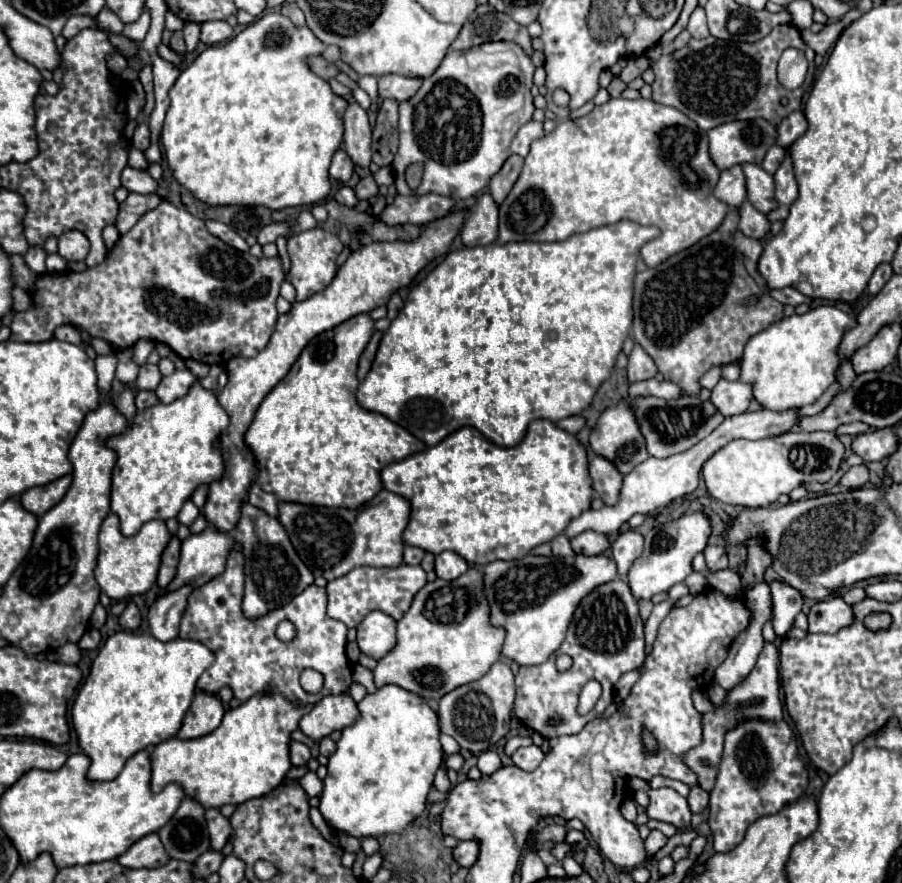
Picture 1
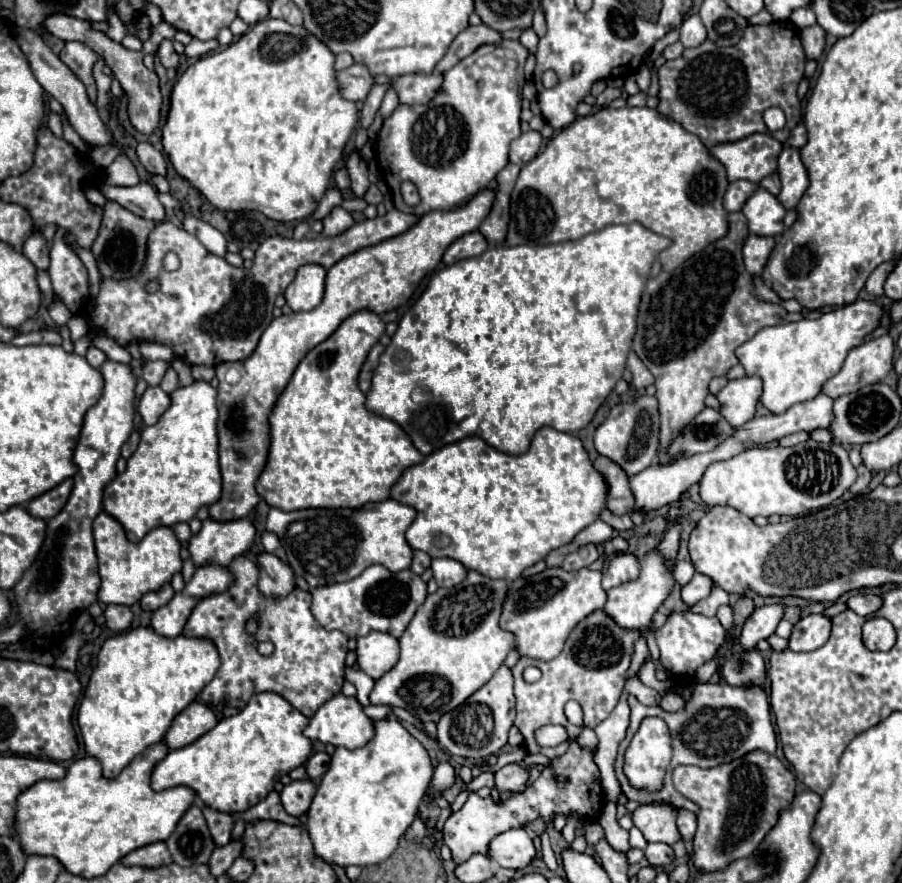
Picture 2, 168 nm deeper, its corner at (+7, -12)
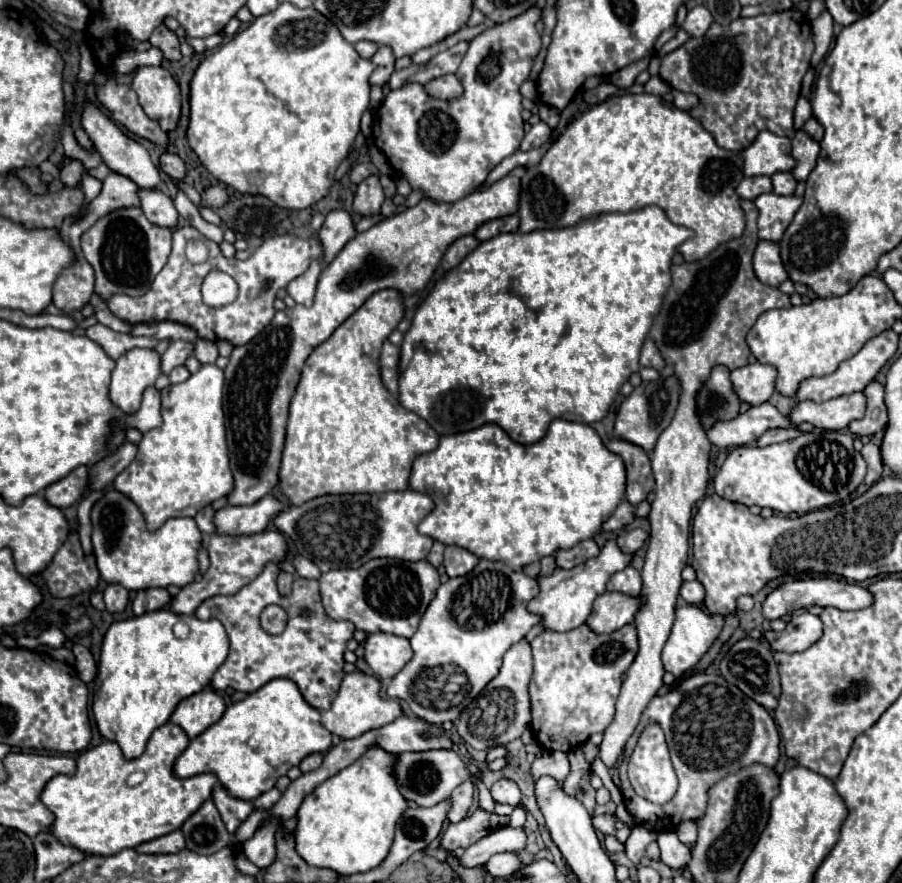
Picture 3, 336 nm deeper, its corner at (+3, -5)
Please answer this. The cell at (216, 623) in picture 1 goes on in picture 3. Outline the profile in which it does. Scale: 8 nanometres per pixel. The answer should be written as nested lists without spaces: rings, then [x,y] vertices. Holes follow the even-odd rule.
[[[266,563],[262,573],[244,585],[234,595],[216,595],[206,599],[198,609],[196,617],[202,621],[218,619],[226,627],[230,637],[230,657],[220,665],[212,677],[214,689],[234,687],[236,691],[254,693],[270,679],[290,679],[298,685],[302,697],[318,711],[330,707],[334,695],[344,677],[344,651],[346,643],[354,635],[354,625],[350,621],[334,621],[324,613],[318,593],[316,579],[296,577],[290,595],[280,595],[276,587],[276,563]],[[278,603],[288,613],[288,625],[280,635],[268,635],[260,627],[260,613],[266,605]],[[310,611],[306,617],[304,613]]]

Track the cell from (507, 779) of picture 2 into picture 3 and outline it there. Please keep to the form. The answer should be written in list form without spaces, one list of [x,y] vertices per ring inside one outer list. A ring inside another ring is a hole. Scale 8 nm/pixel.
[[[500,779],[492,785],[490,789],[494,801],[498,803],[508,803],[508,805],[518,805],[520,803],[520,789],[512,779]]]

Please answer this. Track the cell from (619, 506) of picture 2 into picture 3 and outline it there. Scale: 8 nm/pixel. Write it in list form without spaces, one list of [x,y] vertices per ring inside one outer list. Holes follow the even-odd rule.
[[[612,439],[606,447],[622,457],[626,465],[626,501],[638,505],[646,499],[654,485],[650,457],[640,447],[634,447],[632,443],[626,443],[622,439]]]

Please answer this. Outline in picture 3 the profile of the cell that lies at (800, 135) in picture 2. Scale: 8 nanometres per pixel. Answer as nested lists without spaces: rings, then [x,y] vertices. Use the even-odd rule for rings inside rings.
[[[812,117],[812,119],[808,119],[808,121],[804,123],[802,131],[804,131],[804,133],[808,133],[814,141],[820,141],[820,139],[822,139],[822,125],[820,125],[814,117]]]

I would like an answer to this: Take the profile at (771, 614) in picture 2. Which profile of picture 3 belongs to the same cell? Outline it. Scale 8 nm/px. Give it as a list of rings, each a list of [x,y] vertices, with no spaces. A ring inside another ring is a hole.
[[[800,579],[800,581],[790,581],[780,585],[778,589],[774,589],[766,601],[762,603],[762,615],[768,621],[780,619],[792,611],[798,609],[808,609],[812,605],[820,605],[820,607],[836,607],[836,609],[844,609],[844,611],[854,611],[854,609],[864,609],[870,607],[874,603],[874,595],[862,587],[862,585],[852,585],[844,579]]]

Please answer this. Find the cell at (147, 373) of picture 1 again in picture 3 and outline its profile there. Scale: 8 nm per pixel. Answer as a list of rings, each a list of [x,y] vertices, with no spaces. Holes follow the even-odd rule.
[[[174,341],[174,343],[170,343],[170,347],[160,357],[162,373],[168,375],[174,367],[184,365],[184,361],[186,361],[186,357],[190,353],[192,353],[192,343],[188,343],[188,341]]]

